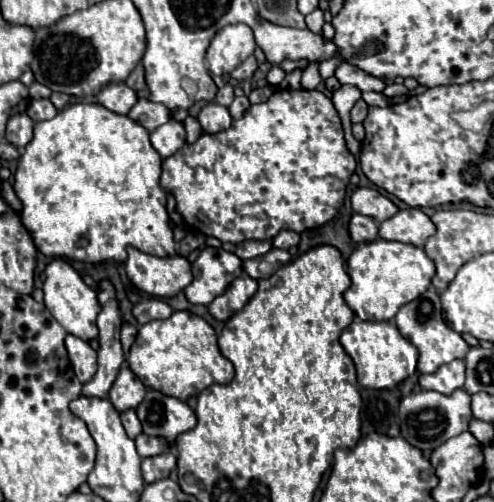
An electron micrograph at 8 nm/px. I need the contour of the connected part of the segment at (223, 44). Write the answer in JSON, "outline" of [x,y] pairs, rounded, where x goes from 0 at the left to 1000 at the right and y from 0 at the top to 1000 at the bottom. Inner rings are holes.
{"outline":[[[494,46],[457,50],[425,82],[425,94],[417,102],[421,137],[433,149],[466,145],[498,114],[506,114],[514,106],[514,94],[518,94],[514,66],[502,50],[494,50]]]}

